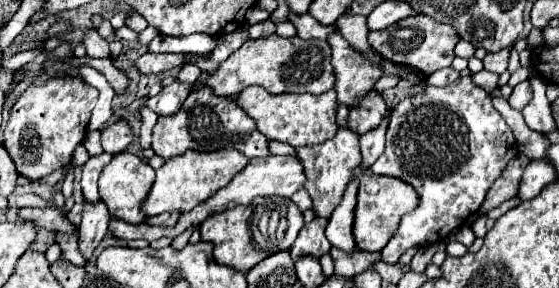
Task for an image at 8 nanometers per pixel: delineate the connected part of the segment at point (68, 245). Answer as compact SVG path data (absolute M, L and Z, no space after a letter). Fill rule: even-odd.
M53 232L53 234L55 234L55 242L61 246L65 260L69 260L71 264L77 264L77 266L87 264L85 258L81 258L77 252L77 234L63 234L63 232Z

